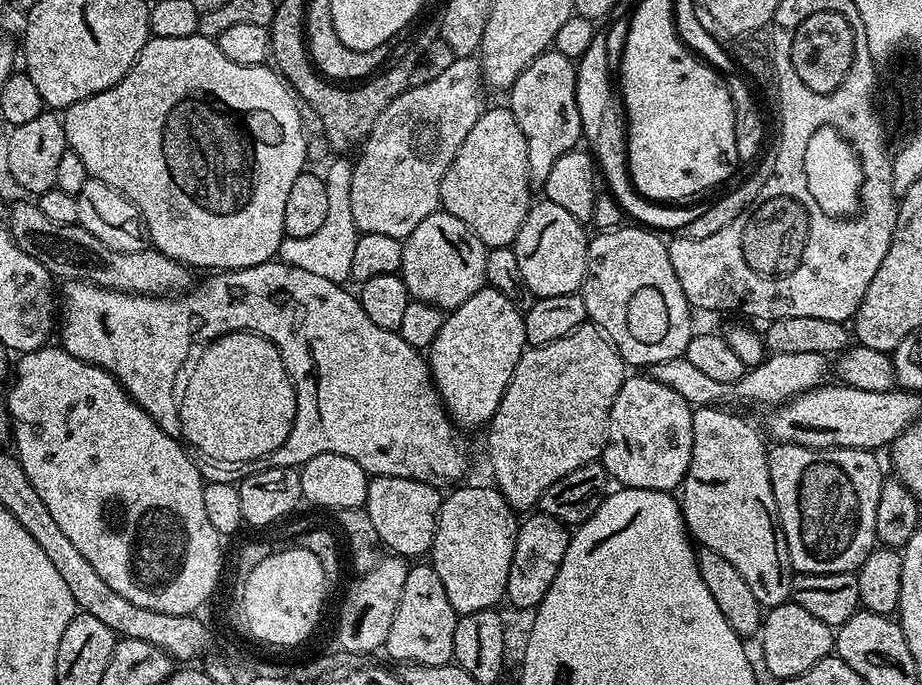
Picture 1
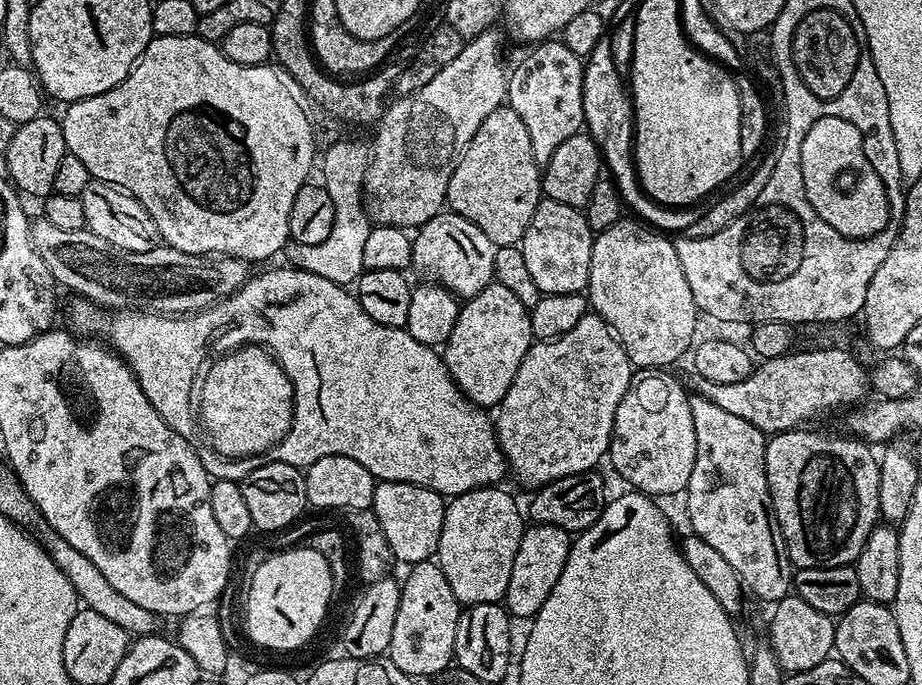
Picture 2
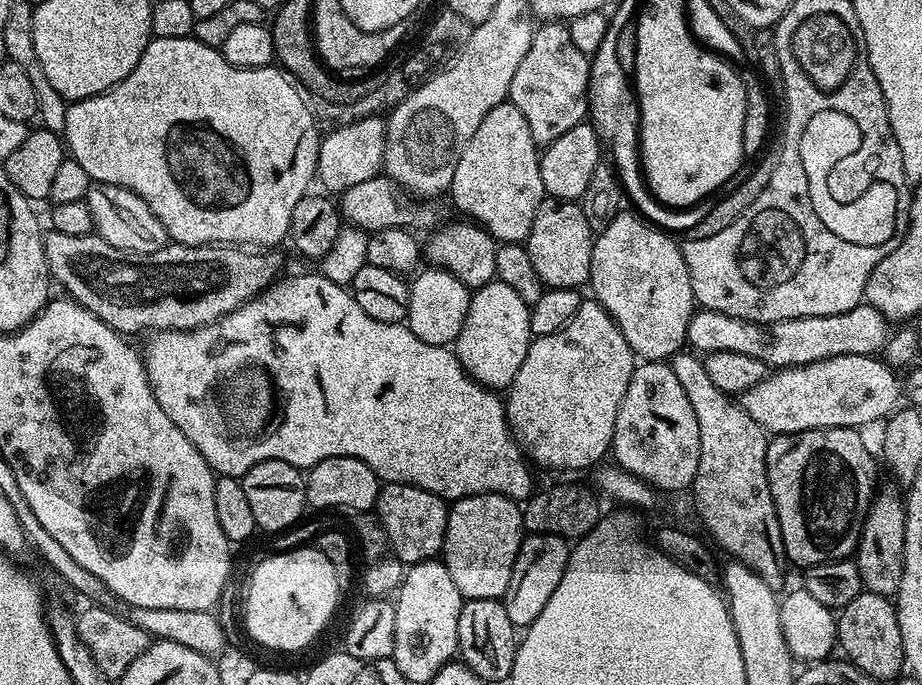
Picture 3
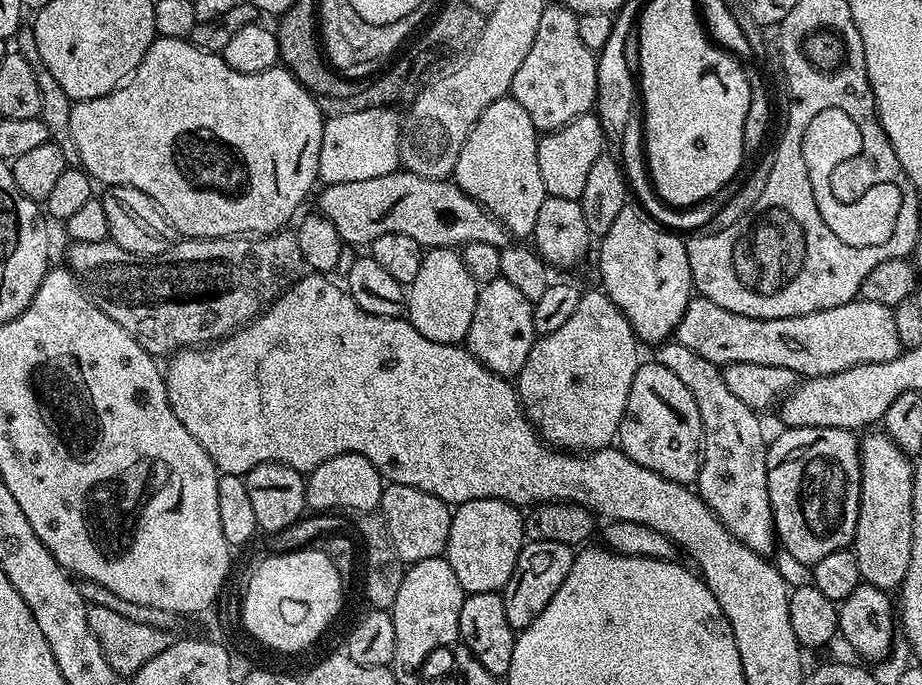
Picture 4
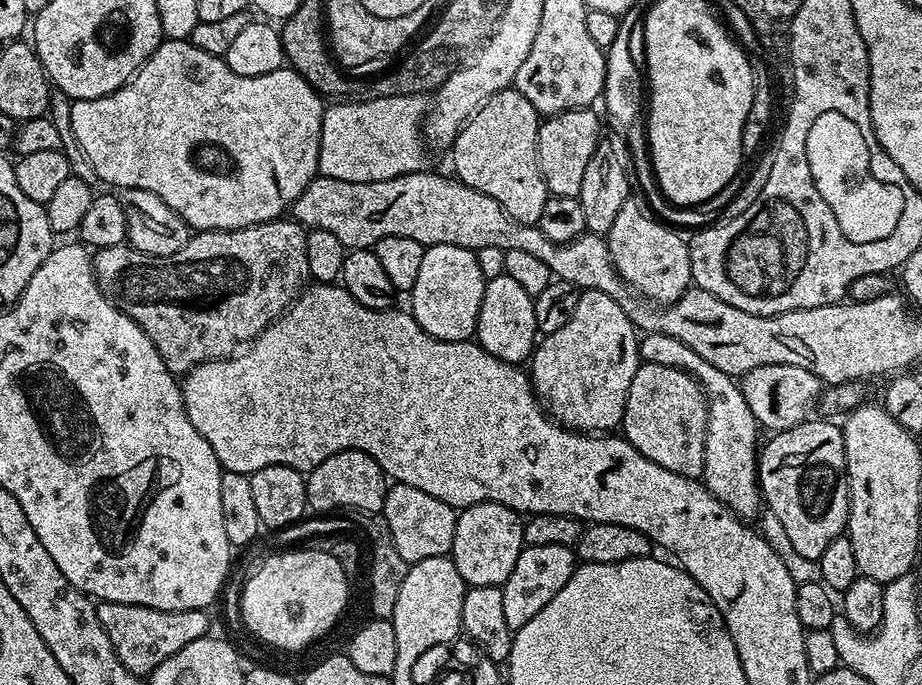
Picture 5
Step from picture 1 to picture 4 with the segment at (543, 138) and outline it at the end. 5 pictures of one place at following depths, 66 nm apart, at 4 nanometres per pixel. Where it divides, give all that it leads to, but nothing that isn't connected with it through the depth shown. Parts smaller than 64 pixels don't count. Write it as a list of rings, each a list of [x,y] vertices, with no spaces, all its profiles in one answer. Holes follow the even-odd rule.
[[[549,3],[542,10],[534,46],[530,46],[530,54],[526,54],[522,66],[518,66],[510,89],[512,99],[530,114],[530,122],[534,122],[540,134],[558,130],[566,126],[566,122],[574,122],[574,118],[589,115],[596,107],[597,53],[582,46],[582,38],[578,38],[577,13],[560,4]]]

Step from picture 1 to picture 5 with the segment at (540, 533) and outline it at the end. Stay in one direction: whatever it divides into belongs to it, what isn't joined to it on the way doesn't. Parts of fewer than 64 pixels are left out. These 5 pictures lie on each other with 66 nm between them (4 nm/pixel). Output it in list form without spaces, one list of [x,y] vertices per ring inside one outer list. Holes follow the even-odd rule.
[[[529,544],[518,554],[510,578],[503,584],[502,610],[506,613],[506,626],[514,630],[526,626],[574,574],[578,566],[578,557],[572,548],[566,546],[534,546]]]

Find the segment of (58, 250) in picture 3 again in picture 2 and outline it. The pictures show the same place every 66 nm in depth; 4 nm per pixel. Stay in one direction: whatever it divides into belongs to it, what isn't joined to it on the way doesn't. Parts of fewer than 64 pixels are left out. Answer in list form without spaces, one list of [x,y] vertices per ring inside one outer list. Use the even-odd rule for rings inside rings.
[[[43,218],[33,219],[30,227],[32,249],[38,254],[38,258],[42,258],[42,262],[46,262],[46,270],[50,270],[57,285],[61,289],[69,288],[70,291],[76,292],[72,294],[91,300],[105,310],[139,310],[163,313],[168,318],[179,318],[211,309],[213,304],[220,303],[228,296],[235,296],[236,291],[244,287],[250,279],[249,261],[235,260],[233,256],[182,254],[182,250],[174,250],[167,246],[151,248],[145,252],[121,252],[113,244],[106,242],[106,238],[98,238],[98,234],[87,230],[61,230]]]

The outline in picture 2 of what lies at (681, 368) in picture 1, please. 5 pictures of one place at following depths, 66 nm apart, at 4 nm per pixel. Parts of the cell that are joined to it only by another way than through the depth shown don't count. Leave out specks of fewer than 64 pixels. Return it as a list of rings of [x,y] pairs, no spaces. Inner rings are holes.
[[[844,348],[791,350],[784,356],[761,359],[742,382],[730,382],[727,386],[698,375],[691,379],[695,395],[705,396],[737,418],[746,418],[750,426],[765,434],[790,432],[799,429],[803,420],[812,420],[823,412],[851,409],[870,392],[869,373]]]

